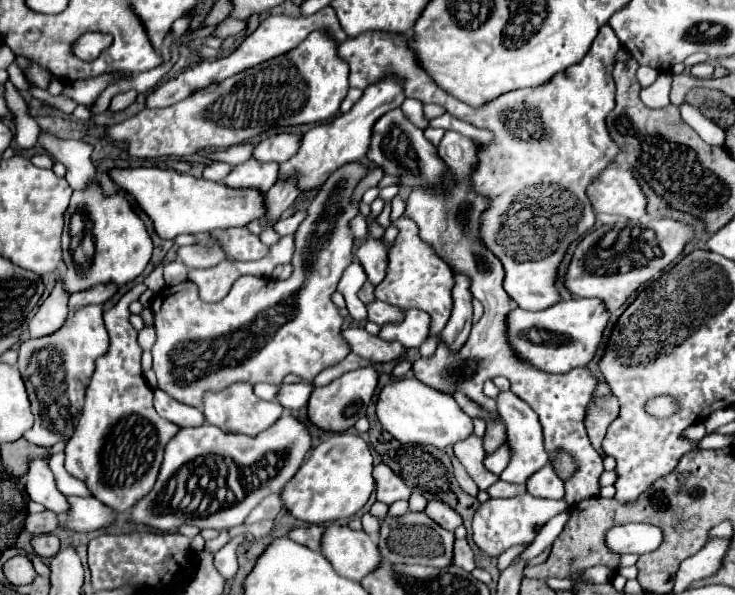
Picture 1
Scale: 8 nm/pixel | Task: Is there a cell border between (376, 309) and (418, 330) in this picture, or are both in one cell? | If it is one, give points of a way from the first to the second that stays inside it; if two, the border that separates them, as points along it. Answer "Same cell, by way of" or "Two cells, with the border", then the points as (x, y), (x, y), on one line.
Two cells, with the border (381, 326), (385, 325), (386, 323), (397, 323), (398, 321), (401, 321), (403, 319), (403, 313), (401, 308)

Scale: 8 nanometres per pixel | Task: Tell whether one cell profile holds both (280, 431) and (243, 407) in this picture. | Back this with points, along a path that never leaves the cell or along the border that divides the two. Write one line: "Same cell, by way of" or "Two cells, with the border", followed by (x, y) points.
Two cells, with the border (205, 422), (219, 427), (226, 433), (244, 434), (254, 438), (268, 427), (271, 427), (286, 411)

